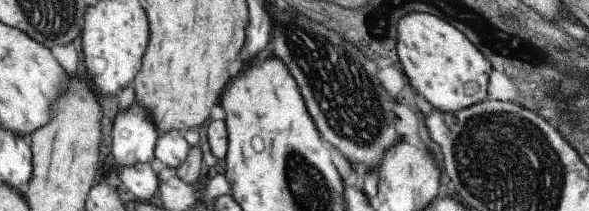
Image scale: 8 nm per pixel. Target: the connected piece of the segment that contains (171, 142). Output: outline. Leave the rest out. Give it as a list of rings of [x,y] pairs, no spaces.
[[[172,130],[160,133],[154,148],[154,157],[157,162],[177,169],[182,165],[190,151],[190,144],[183,133]]]

